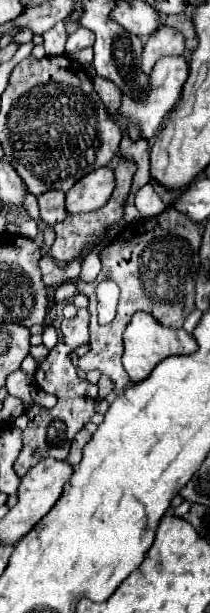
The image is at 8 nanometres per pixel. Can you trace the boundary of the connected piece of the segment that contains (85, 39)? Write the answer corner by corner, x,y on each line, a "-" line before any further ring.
77,27
75,31
69,33
67,37
67,45
65,45
65,55
71,55
79,49
85,49
85,47
91,47
95,41
93,33
89,29
83,29
83,27

